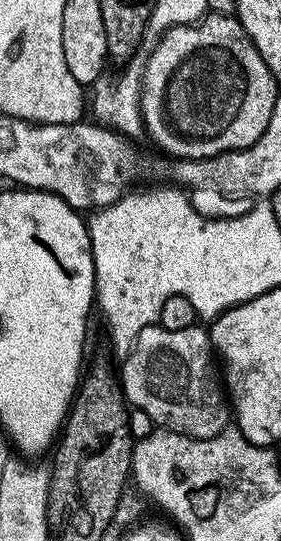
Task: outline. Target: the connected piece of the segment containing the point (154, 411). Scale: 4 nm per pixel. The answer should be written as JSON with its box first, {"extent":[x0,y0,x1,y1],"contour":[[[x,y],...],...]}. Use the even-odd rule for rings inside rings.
{"extent":[119,325,231,440],"contour":[[[161,325],[152,326],[147,328],[139,336],[139,340],[133,345],[132,350],[129,352],[129,357],[124,359],[123,365],[120,367],[119,377],[121,379],[121,386],[125,392],[125,400],[129,403],[130,407],[134,411],[142,410],[147,417],[154,423],[154,427],[162,430],[170,430],[176,434],[182,434],[183,436],[191,436],[195,440],[211,440],[215,436],[219,436],[223,431],[230,429],[231,426],[231,406],[227,401],[227,390],[223,385],[222,375],[219,373],[219,362],[215,357],[215,351],[213,348],[213,339],[208,329],[201,330],[200,325],[187,328],[183,332],[171,332],[167,328],[163,328]]]}

